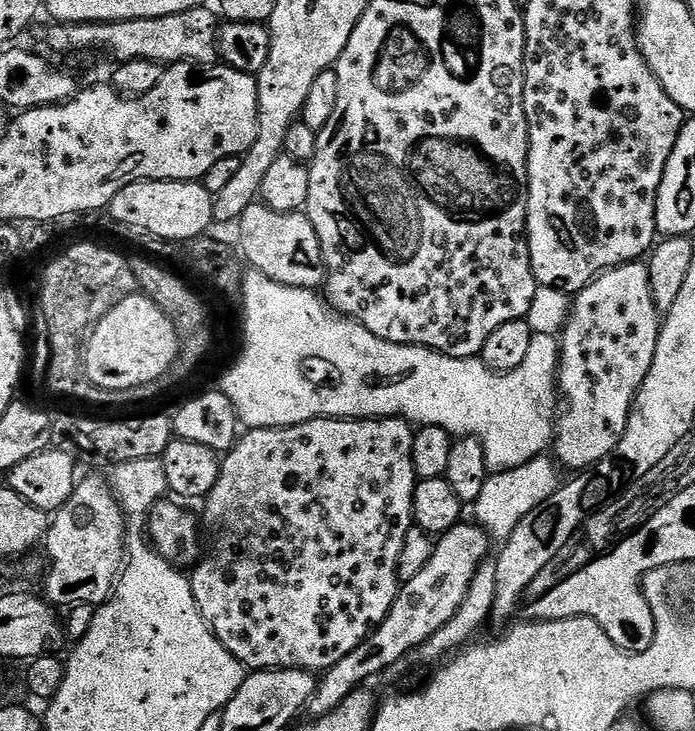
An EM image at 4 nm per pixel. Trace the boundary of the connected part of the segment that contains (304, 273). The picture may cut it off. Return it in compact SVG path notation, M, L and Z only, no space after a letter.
M257 202L246 206L246 210L240 215L238 227L241 248L239 251L243 259L247 263L249 260L252 263L249 265L263 276L291 288L313 290L319 289L319 284L326 279L324 255L318 242L318 234L303 211L279 212Z

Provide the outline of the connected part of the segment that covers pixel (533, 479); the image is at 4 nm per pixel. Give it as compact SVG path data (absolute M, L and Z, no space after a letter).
M547 455L536 456L528 463L489 475L482 492L472 505L475 521L490 537L491 543L502 546L510 534L517 528L518 522L542 502L548 501L557 492L562 483L557 463Z

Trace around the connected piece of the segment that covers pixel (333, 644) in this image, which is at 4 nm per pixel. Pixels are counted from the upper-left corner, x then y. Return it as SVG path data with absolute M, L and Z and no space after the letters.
M382 416L382 417L380 417L380 419L379 419L379 420L339 420L339 419L338 419L338 418L322 418L322 419L321 419L321 420L311 420L311 421L310 421L310 422L302 422L302 423L301 423L301 424L295 424L295 425L294 425L294 426L286 426L286 427L285 427L285 428L254 428L254 429L251 429L251 430L248 430L248 431L245 431L245 432L244 432L244 433L243 433L243 435L241 435L241 436L240 436L240 437L239 437L239 439L237 439L237 441L236 441L236 443L235 443L235 444L233 444L233 446L232 446L232 449L231 449L231 450L230 450L230 451L229 451L229 452L227 452L227 453L226 453L226 455L225 455L225 456L224 456L224 457L223 457L223 459L221 459L221 461L220 461L220 473L219 473L219 474L218 474L218 482L214 482L214 490L210 490L210 494L209 494L209 495L208 495L208 496L207 496L207 497L206 497L206 499L205 499L205 500L204 500L204 501L203 501L203 504L202 504L202 507L204 507L204 520L205 520L205 521L204 521L204 520L203 520L203 523L204 523L204 524L205 524L205 525L206 525L206 528L207 528L207 524L206 524L206 523L208 523L208 528L209 528L209 530L210 530L210 531L212 531L212 532L216 532L216 531L218 531L218 530L219 530L219 528L220 528L220 496L268 496L268 497L266 497L266 498L265 498L265 500L264 500L264 501L262 501L262 502L261 502L261 504L260 504L260 508L256 508L256 509L254 509L254 510L253 510L253 512L252 512L252 513L250 513L250 514L249 514L249 516L248 516L248 525L246 525L246 526L245 526L245 528L244 528L244 545L242 545L242 546L241 546L241 548L228 548L228 549L226 549L226 550L225 550L225 552L224 552L224 553L222 553L222 554L221 554L221 556L219 556L219 554L218 554L218 553L216 553L216 552L208 552L208 551L205 551L205 552L204 552L204 553L203 553L203 556L202 556L202 559L201 559L201 560L200 560L200 561L199 561L199 563L197 563L197 564L196 564L196 565L195 565L195 567L193 567L193 568L192 568L192 569L191 569L191 572L190 572L190 579L191 579L191 582L192 582L192 593L193 593L193 594L194 594L194 602L198 602L198 610L199 610L199 611L200 611L200 613L201 613L201 614L202 614L202 618L203 618L203 619L204 619L204 620L205 620L205 622L206 622L206 623L208 623L208 628L209 628L209 629L210 629L210 631L211 631L211 632L213 632L213 634L215 634L215 635L216 635L216 637L217 637L217 638L218 638L218 642L222 642L222 646L226 646L226 650L230 650L230 654L231 654L231 655L232 655L232 657L233 657L233 658L234 658L234 659L235 659L235 660L236 660L236 661L237 661L237 662L238 662L238 663L239 663L239 664L243 664L243 665L244 665L244 667L245 667L245 669L248 669L248 670L263 670L263 669L266 669L266 668L302 668L302 669L305 669L305 670L307 670L307 671L309 671L309 672L311 672L311 673L313 673L313 674L320 674L320 673L323 673L323 672L324 672L324 671L325 671L325 670L326 670L326 669L327 669L327 668L329 668L329 667L330 667L330 666L334 666L334 662L342 662L342 658L346 658L346 654L350 654L350 650L354 650L354 649L355 649L355 648L356 648L356 647L358 647L358 645L359 645L359 644L361 644L361 643L362 643L362 641L364 641L364 639L365 639L365 638L366 638L366 637L367 637L367 636L369 636L369 634L371 634L371 632L372 632L372 631L373 631L373 630L374 630L374 629L375 629L375 628L376 628L376 627L378 627L378 626L379 626L379 625L380 625L380 624L381 624L381 623L382 623L382 621L383 621L383 620L384 620L384 619L385 619L385 618L386 618L386 614L390 614L390 608L391 608L391 607L392 607L392 606L394 606L394 602L395 602L395 601L396 601L396 599L397 599L397 598L398 598L398 594L399 594L399 593L400 593L400 589L401 589L401 587L402 587L402 581L401 581L401 578L400 578L400 575L399 575L399 574L398 574L398 558L399 558L399 557L400 557L400 555L401 555L401 554L402 554L402 546L403 546L403 545L404 545L404 543L405 543L405 542L406 542L406 534L407 534L407 533L408 533L408 531L409 531L409 530L411 530L411 528L413 528L413 527L414 527L414 521L413 521L413 518L412 518L412 495L413 495L413 494L414 494L414 490L415 490L415 489L416 489L416 481L417 481L417 479L418 479L418 477L417 477L417 475L416 475L416 471L415 471L415 470L414 470L414 462L413 462L413 461L412 461L412 451L413 451L413 450L414 450L414 428L413 428L413 425L411 425L411 424L409 424L409 423L408 423L408 421L407 421L407 420L402 420L402 419L400 419L400 417L399 417L399 416Z

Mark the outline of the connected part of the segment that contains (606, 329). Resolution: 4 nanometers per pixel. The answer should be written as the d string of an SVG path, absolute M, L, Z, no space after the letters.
M629 262L619 264L616 268L612 268L608 272L603 272L596 279L591 280L581 292L575 293L574 299L570 304L568 313L568 321L564 323L564 331L558 337L560 346L560 366L558 369L558 392L568 405L563 405L562 411L559 413L558 419L554 425L554 456L557 461L565 468L576 468L572 470L588 470L600 463L611 454L618 446L618 442L622 438L622 434L626 434L626 422L628 421L628 413L632 411L632 404L636 401L638 390L642 386L642 382L646 378L646 374L650 374L650 366L654 362L654 350L658 346L658 338L660 337L660 325L662 323L662 313L656 308L654 302L654 294L650 290L650 274L648 273L648 265L644 262Z

